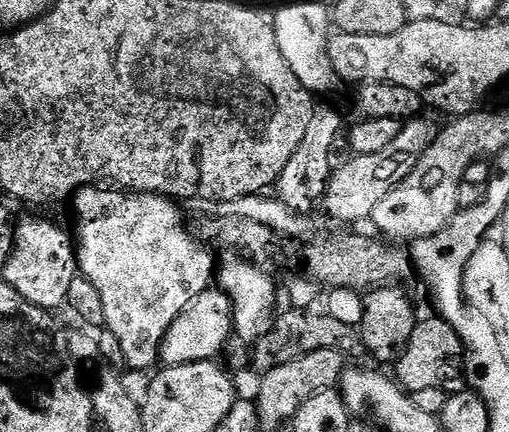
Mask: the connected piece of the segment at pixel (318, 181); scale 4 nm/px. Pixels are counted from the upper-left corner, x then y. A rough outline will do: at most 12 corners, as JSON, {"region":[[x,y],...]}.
{"region":[[317,105],[274,190],[295,214],[321,205],[340,114]]}

